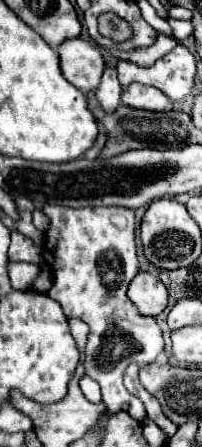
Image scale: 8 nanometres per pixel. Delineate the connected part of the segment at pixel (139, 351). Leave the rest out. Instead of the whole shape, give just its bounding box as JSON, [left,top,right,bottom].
[43,205,163,421]

